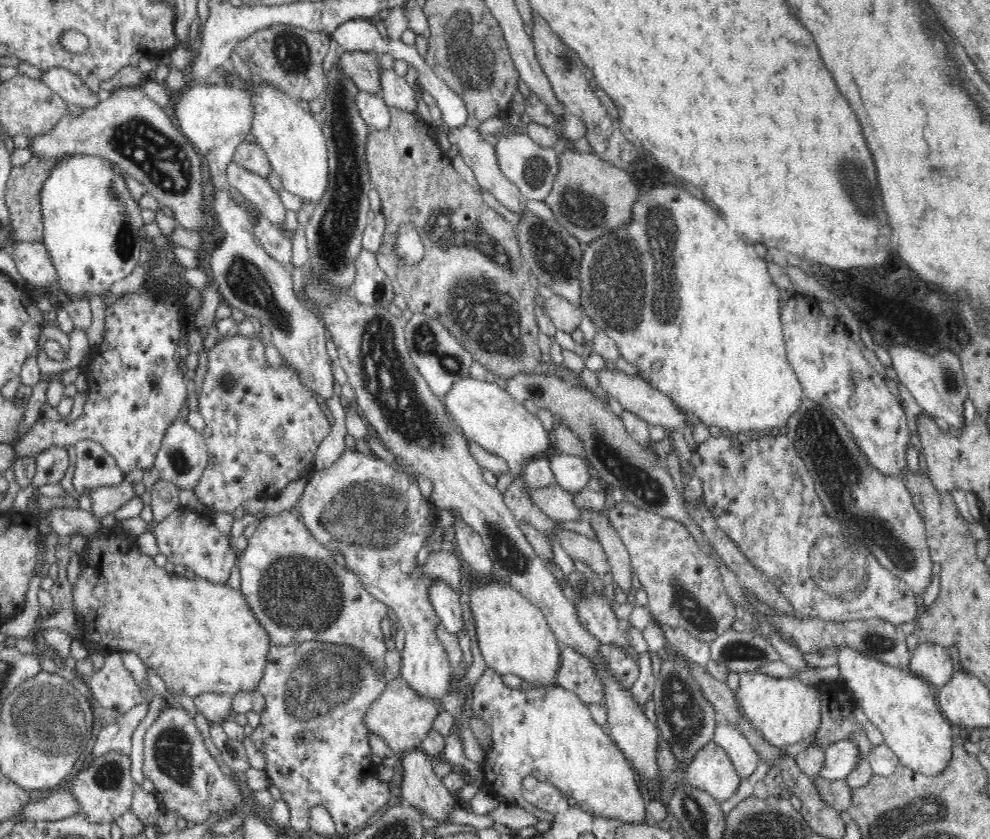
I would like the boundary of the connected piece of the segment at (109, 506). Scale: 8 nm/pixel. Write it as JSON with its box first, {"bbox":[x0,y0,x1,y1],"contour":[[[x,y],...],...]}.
{"bbox":[90,479,136,519],"contour":[[[128,479],[116,486],[96,486],[90,490],[90,497],[93,505],[92,514],[102,519],[125,506],[132,498],[136,498],[136,492],[133,483]]]}

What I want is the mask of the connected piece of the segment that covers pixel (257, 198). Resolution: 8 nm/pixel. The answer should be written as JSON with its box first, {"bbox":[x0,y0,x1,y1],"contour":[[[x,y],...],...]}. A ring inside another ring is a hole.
{"bbox":[225,161,287,228],"contour":[[[234,161],[228,164],[225,173],[229,186],[239,190],[248,201],[252,201],[271,225],[281,228],[285,222],[284,214],[287,210],[282,205],[278,193],[270,187],[266,178],[249,171]]]}

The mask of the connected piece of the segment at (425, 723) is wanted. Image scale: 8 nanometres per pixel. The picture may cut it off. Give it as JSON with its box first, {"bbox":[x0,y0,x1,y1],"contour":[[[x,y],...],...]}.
{"bbox":[364,676,443,754],"contour":[[[400,676],[388,683],[388,688],[376,698],[364,716],[364,727],[370,735],[382,739],[392,753],[400,754],[408,748],[421,746],[422,740],[432,730],[432,722],[443,708],[443,700],[433,702],[432,698],[421,698]]]}

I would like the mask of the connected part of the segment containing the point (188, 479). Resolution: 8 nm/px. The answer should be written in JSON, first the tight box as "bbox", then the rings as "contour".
{"bbox":[153,422,208,490],"contour":[[[172,422],[163,436],[160,450],[158,450],[153,466],[159,472],[162,479],[172,481],[182,490],[192,490],[198,485],[208,462],[207,445],[200,431],[195,430],[184,422]]]}

